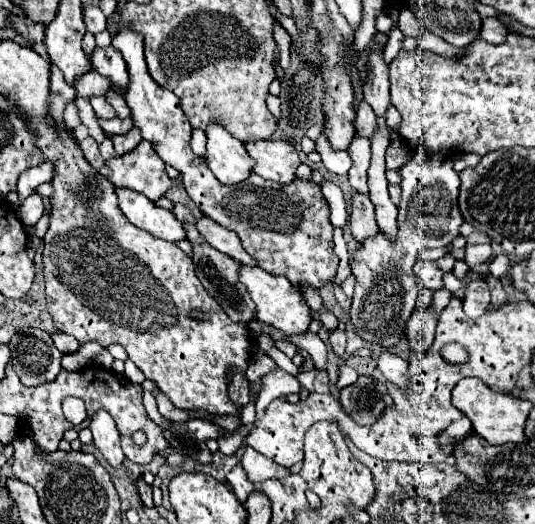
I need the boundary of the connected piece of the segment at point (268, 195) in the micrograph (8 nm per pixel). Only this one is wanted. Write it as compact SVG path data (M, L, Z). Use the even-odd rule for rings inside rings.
M120 20L118 32L112 34L112 46L124 56L128 64L130 84L124 98L132 110L134 126L140 130L144 140L154 144L158 156L182 174L186 192L202 210L202 214L236 232L244 250L256 258L258 266L270 274L286 276L292 286L320 290L324 284L332 282L338 268L338 256L334 254L334 226L328 218L330 210L328 202L324 200L322 186L314 180L302 178L294 178L294 182L288 186L278 186L278 182L264 180L254 172L238 186L222 186L222 182L218 182L218 178L214 178L212 170L206 166L206 160L196 156L190 148L192 126L180 110L178 96L158 86L150 78L144 62L142 34L134 32L130 24Z

